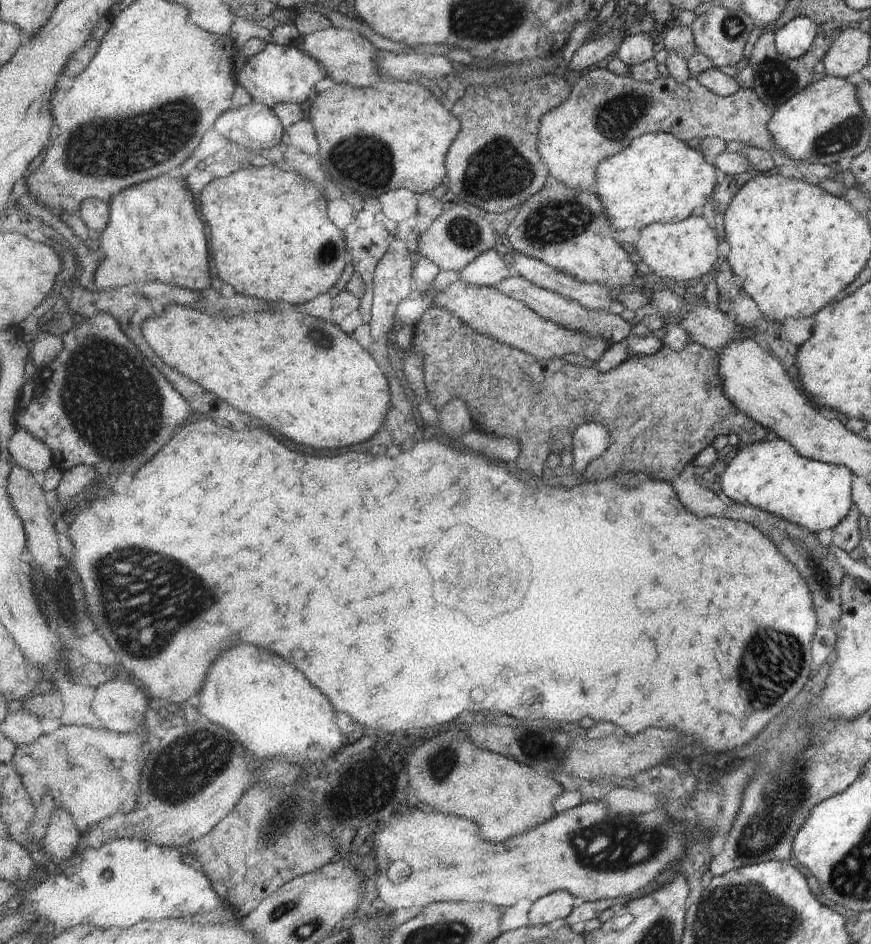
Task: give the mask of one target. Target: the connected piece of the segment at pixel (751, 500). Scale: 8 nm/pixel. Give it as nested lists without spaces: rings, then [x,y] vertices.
[[[776,437],[773,440],[762,440],[743,446],[726,465],[719,485],[721,492],[735,504],[754,505],[759,510],[774,514],[799,528],[804,528],[810,533],[831,530],[847,516],[852,502],[850,498],[852,472],[844,466],[814,461],[799,456],[798,452],[786,440]]]

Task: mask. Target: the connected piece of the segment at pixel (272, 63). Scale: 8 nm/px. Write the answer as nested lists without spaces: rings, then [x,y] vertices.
[[[268,43],[267,48],[253,56],[247,62],[247,66],[243,68],[243,72],[238,72],[237,81],[238,85],[251,96],[253,102],[266,104],[269,108],[274,108],[279,103],[293,103],[303,104],[305,100],[312,100],[315,95],[314,88],[327,77],[327,69],[323,68],[323,65],[315,57],[307,56],[306,52],[295,48],[295,46],[289,46],[282,48],[280,44]]]

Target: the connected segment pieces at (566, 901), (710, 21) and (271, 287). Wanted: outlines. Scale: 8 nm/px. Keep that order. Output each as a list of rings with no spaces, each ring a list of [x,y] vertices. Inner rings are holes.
[[[555,891],[533,903],[529,918],[533,927],[543,926],[557,920],[563,922],[585,900],[573,896],[571,892]]]
[[[709,6],[705,12],[695,15],[693,22],[695,46],[706,56],[714,68],[735,66],[743,58],[743,48],[755,23],[742,10]]]
[[[269,164],[263,167],[243,168],[207,183],[200,196],[203,211],[211,228],[211,250],[219,276],[247,296],[257,296],[273,302],[291,302],[304,305],[322,294],[327,294],[341,280],[349,263],[349,250],[343,231],[327,218],[327,200],[317,182]]]

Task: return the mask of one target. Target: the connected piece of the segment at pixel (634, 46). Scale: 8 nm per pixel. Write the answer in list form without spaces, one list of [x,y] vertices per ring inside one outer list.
[[[635,30],[622,41],[616,53],[627,66],[633,68],[651,62],[655,48],[653,49],[653,40],[646,30]]]

